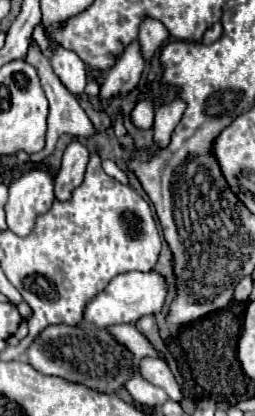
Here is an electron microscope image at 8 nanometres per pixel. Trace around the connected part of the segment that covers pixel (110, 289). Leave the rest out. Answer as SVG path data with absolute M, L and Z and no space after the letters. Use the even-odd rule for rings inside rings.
M156 270L150 272L124 272L110 280L110 284L104 288L102 294L98 294L88 306L86 306L86 324L106 328L112 324L136 324L142 316L158 314L164 308L168 296L166 280Z

